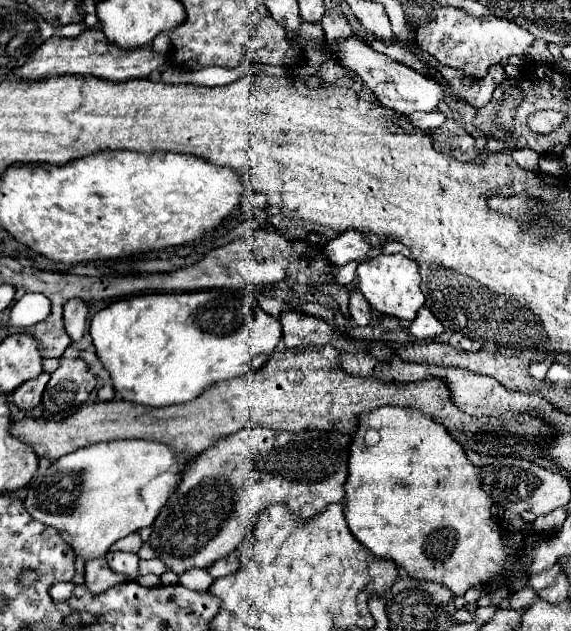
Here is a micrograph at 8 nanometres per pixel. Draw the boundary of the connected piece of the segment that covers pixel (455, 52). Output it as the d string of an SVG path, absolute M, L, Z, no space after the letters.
M436 7L436 11L432 13L432 21L422 23L414 29L414 43L420 51L432 55L440 65L460 69L462 73L476 79L484 77L486 71L502 59L508 59L510 55L524 55L532 41L534 37L512 21L492 15L474 17L466 11L456 11L454 7Z

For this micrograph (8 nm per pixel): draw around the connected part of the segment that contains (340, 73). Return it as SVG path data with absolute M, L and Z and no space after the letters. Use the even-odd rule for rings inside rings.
M326 61L326 63L320 67L320 71L318 71L318 77L322 77L326 85L332 85L332 83L336 83L338 79L348 77L348 75L350 75L350 73L348 73L344 67L340 67L338 63L334 63L334 61Z

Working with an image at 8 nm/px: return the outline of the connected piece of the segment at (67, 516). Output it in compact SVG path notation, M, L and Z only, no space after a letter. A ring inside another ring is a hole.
M142 439L96 443L60 457L44 473L38 473L28 487L26 511L40 523L58 529L62 539L76 551L76 555L80 555L86 561L104 557L112 543L142 527L152 525L162 505L174 493L178 481L178 459L174 449L170 449L168 445Z

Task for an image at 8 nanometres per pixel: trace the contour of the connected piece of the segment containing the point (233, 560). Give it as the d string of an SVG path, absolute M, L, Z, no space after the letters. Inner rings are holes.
M236 549L230 555L226 555L224 559L216 561L212 567L208 567L208 571L214 579L220 579L220 577L226 577L226 575L232 575L238 567L240 567L240 551Z

